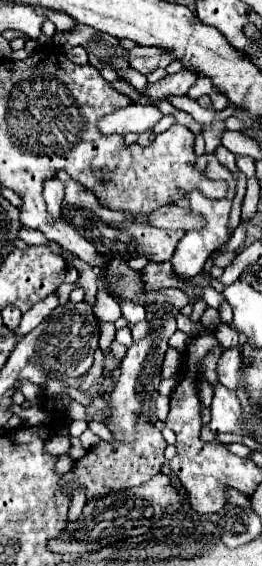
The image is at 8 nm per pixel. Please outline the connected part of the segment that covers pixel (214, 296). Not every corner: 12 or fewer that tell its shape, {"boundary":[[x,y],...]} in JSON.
{"boundary":[[214,287],[204,289],[204,301],[208,307],[220,309],[226,301],[224,293]]}

